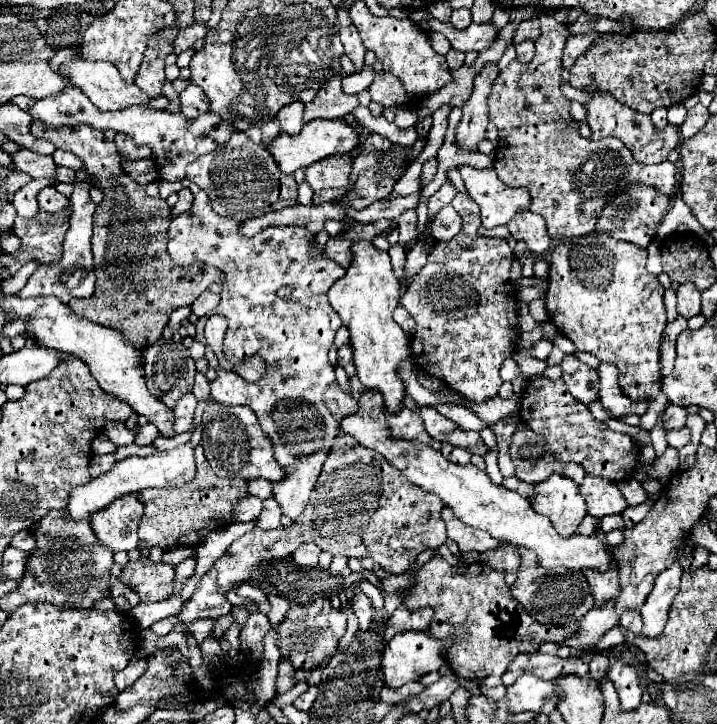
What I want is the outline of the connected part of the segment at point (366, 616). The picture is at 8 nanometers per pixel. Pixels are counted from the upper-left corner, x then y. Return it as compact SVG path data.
M358 593L354 601L350 601L356 617L358 617L358 623L360 623L360 629L368 629L370 623L372 623L372 601L364 595L364 593Z

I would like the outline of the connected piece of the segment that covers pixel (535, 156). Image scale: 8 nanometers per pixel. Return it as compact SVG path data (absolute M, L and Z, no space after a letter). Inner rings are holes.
M552 11L540 15L542 33L536 39L536 55L530 63L512 61L504 71L500 71L494 87L488 95L488 115L490 121L498 127L500 141L496 149L494 169L502 183L510 187L526 187L532 197L530 211L538 213L546 219L546 227L552 239L560 237L578 237L594 231L598 217L602 215L602 207L614 199L614 195L628 185L642 183L650 185L666 195L670 195L678 183L678 167L670 161L662 161L656 165L642 165L634 159L632 151L616 137L604 137L600 141L586 139L578 131L578 121L570 115L570 99L566 99L560 91L562 83L562 49L564 41L570 35L562 23L554 19Z

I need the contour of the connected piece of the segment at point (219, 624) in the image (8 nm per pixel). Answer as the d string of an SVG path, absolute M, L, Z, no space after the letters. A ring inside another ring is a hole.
M228 613L228 615L224 615L222 619L218 619L216 621L216 629L214 629L214 633L212 633L212 637L216 637L216 639L220 639L228 629L230 629L230 625L232 625L232 621L234 621L234 617Z

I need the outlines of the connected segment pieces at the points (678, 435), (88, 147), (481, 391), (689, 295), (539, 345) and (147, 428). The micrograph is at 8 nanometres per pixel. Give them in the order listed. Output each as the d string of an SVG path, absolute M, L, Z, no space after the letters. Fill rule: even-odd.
M682 427L678 431L670 431L666 435L666 439L668 439L668 445L672 445L674 449L682 449L690 441L690 429L688 427Z
M32 121L32 135L44 141L54 143L58 149L70 151L84 161L84 167L90 173L90 181L104 195L102 203L94 213L94 237L92 237L92 253L94 253L94 273L96 273L96 289L88 299L74 299L68 307L102 327L110 327L114 331L122 331L128 343L134 343L138 349L146 349L150 343L156 343L162 329L166 327L170 313L182 305L192 305L202 291L206 291L212 283L222 283L222 273L216 267L196 263L192 267L178 267L170 261L166 253L166 231L170 225L170 207L162 199L148 197L144 189L122 171L122 159L112 141L104 141L102 131L94 131L88 125L80 127L46 127L40 121Z
M458 193L458 195L452 199L452 205L454 205L454 209L456 209L456 211L462 215L462 219L464 219L462 233L460 233L458 237L454 237L452 241L448 241L448 243L436 243L436 245L430 249L430 253L428 253L428 263L422 267L422 271L420 271L420 273L416 275L416 279L410 283L408 291L406 291L406 293L402 295L402 299L400 299L400 305L402 305L402 307L414 317L414 321L416 321L416 335L414 335L414 339L412 339L414 363L420 365L428 375L434 375L434 377L442 379L450 389L462 393L468 401L482 403L482 401L488 401L488 399L492 399L492 397L498 395L498 389L500 389L500 385L502 385L502 379L500 379L498 371L500 371L500 367L502 367L502 361L508 359L508 357L512 355L516 337L518 337L518 333L520 333L518 323L516 323L516 311L514 311L514 309L516 309L516 289L514 289L514 285L512 285L510 279L508 279L510 265L512 265L512 261L514 261L514 253L512 253L512 249L510 249L510 245L508 245L506 239L498 239L498 237L480 237L480 235L476 233L480 215L478 215L478 205L476 205L470 197Z
M682 283L676 291L678 295L678 313L686 319L700 315L700 291L694 287L694 283Z
M542 338L540 341L534 343L534 351L532 351L532 355L534 355L534 357L538 357L538 359L546 359L546 357L550 355L552 348L552 342Z
M146 423L146 425L142 425L142 429L140 429L140 433L136 435L136 441L134 441L134 443L138 443L138 445L150 445L156 437L158 437L156 425L154 425L154 423Z

